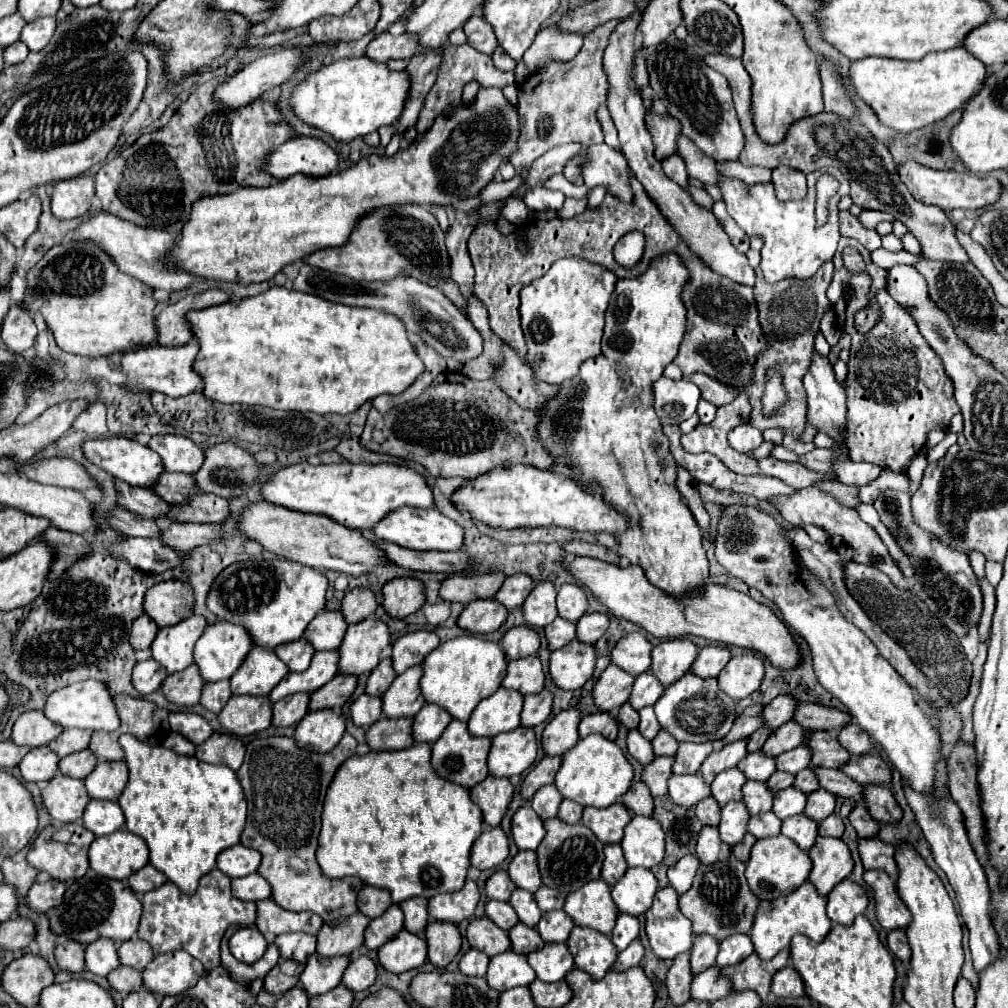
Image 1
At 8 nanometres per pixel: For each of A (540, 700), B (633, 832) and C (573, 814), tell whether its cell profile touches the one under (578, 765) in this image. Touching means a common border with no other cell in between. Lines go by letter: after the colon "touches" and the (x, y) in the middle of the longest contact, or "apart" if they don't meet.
A: apart
B: apart
C: touches (574, 801)

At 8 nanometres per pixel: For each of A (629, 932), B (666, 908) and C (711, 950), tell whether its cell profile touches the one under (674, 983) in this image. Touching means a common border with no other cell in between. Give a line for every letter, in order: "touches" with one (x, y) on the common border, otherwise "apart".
A: apart
B: touches (680, 953)
C: touches (689, 963)

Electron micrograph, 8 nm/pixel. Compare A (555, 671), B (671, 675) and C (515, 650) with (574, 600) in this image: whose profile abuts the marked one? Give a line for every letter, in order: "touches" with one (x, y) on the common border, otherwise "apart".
A: apart
B: apart
C: apart

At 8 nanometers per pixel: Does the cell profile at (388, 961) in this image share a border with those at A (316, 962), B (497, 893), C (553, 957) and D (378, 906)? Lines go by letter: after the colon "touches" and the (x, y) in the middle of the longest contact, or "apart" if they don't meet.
A: apart
B: apart
C: apart
D: apart

